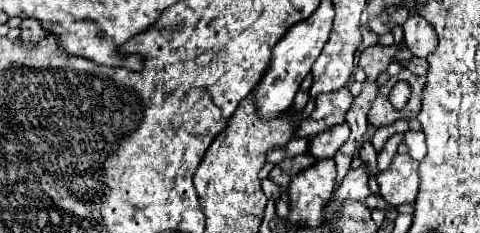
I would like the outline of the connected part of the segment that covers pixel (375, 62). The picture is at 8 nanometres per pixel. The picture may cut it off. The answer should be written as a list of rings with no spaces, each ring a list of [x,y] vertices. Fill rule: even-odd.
[[[404,43],[402,45],[390,45],[390,47],[372,45],[360,53],[358,65],[364,69],[368,81],[376,81],[376,77],[386,71],[386,67],[392,63],[392,59],[404,59],[406,61],[410,57],[412,57],[412,53],[406,49]]]

